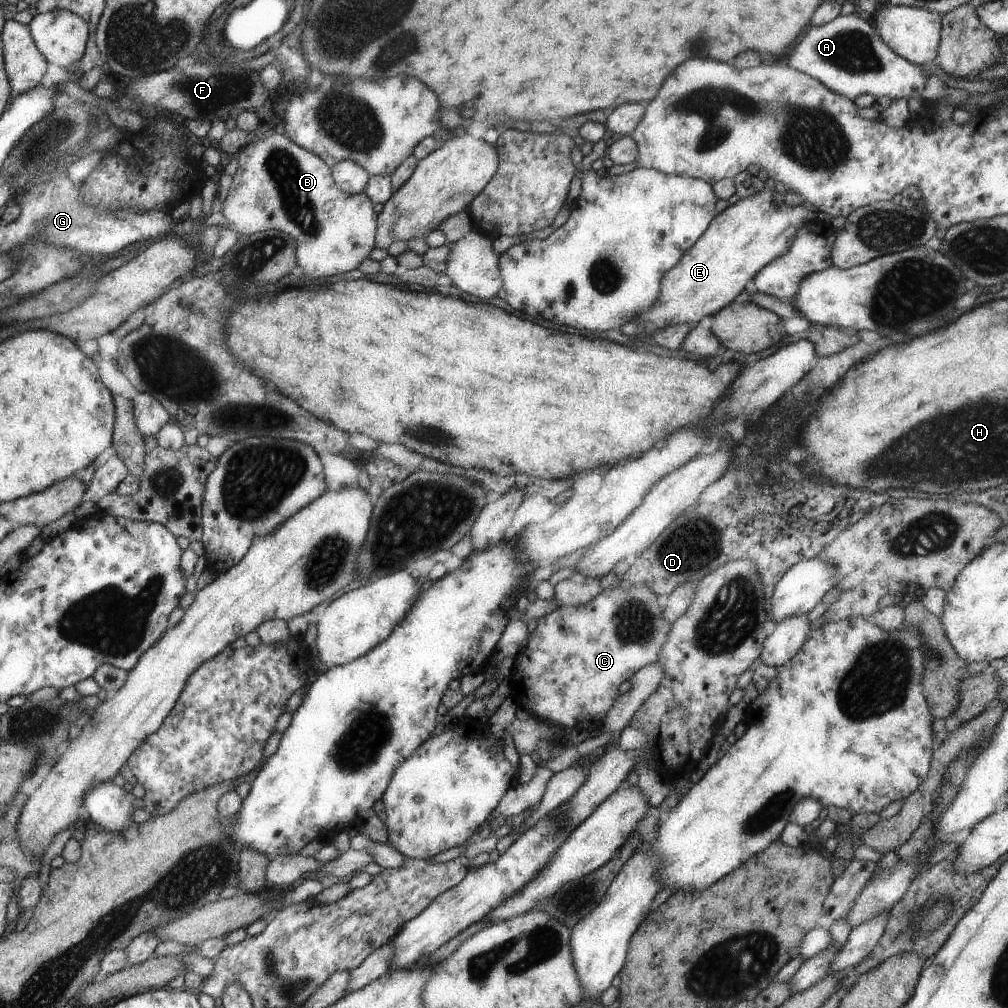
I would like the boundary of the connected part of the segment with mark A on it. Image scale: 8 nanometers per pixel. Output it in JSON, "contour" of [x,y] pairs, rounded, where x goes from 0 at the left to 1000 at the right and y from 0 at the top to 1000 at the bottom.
{"contour":[[[851,12],[830,15],[818,24],[802,27],[797,38],[793,38],[791,46],[787,48],[787,54],[781,58],[781,63],[786,68],[811,78],[816,85],[828,90],[828,93],[833,93],[844,100],[853,93],[864,93],[868,98],[872,96],[900,98],[903,94],[912,93],[921,77],[914,64],[903,63],[880,47],[863,20]]]}

